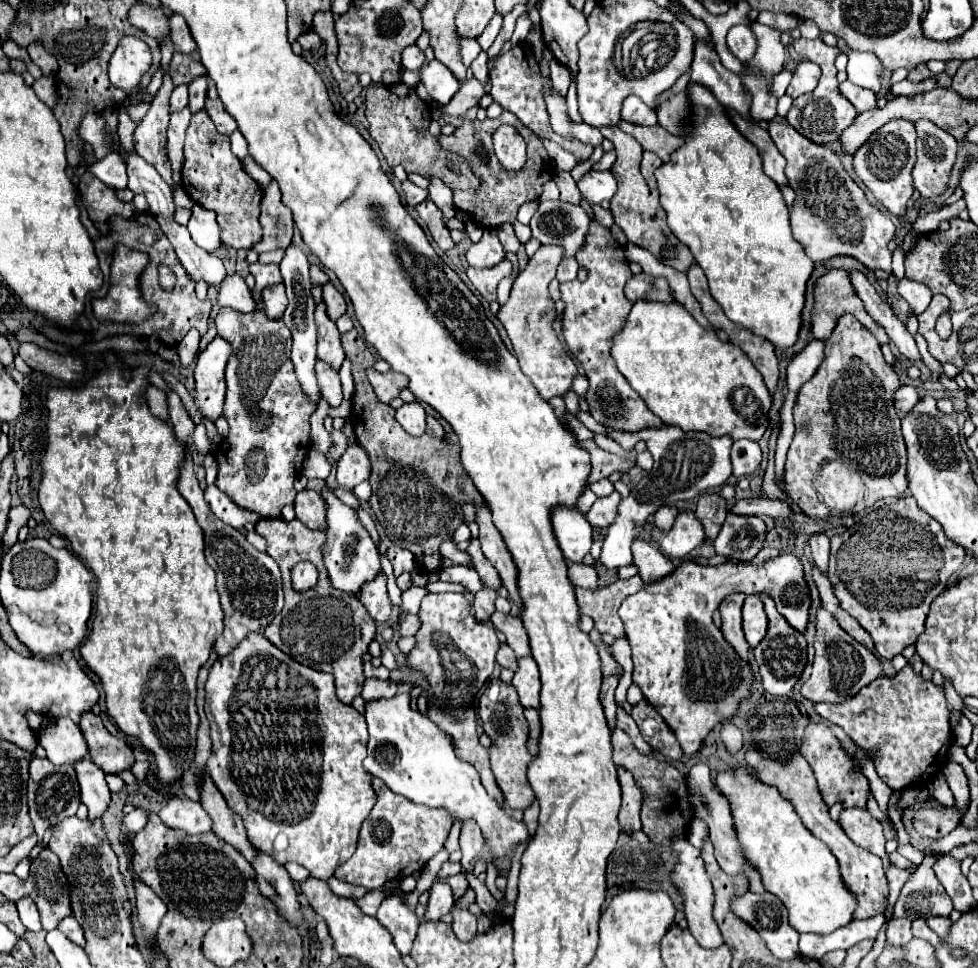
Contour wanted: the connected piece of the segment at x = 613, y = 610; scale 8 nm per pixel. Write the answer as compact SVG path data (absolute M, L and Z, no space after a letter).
M618 581L596 591L580 587L574 587L574 591L580 613L590 615L594 619L594 627L600 633L608 633L616 639L622 637L622 621L618 615L622 603L622 585Z

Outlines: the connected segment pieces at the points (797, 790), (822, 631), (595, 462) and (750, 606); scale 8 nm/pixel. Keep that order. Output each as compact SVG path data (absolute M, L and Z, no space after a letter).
M748 749L746 751L746 763L758 769L760 781L778 787L782 797L786 797L794 805L794 809L796 809L798 817L802 819L802 823L806 825L806 829L810 829L810 833L814 837L824 841L828 845L828 849L832 851L832 855L838 859L844 883L858 897L858 909L856 909L854 917L856 919L870 919L870 917L884 913L886 901L888 901L888 881L886 881L886 873L882 869L882 861L878 855L872 855L870 851L854 845L848 839L848 835L844 833L844 829L838 825L838 821L832 821L832 817L828 815L828 805L820 797L820 791L818 791L818 785L816 785L816 779L814 779L814 773L812 773L808 761L802 755L794 755L790 761L778 763L778 761L764 759L756 749Z
M818 609L818 621L816 621L816 641L814 641L816 653L814 653L814 665L810 679L800 687L802 697L810 701L824 701L824 703L844 703L850 697L854 697L862 687L866 687L872 679L880 677L882 665L874 653L870 653L864 645L854 641L840 625L838 621L826 611Z
M592 439L578 441L578 445L582 449L586 449L592 459L592 471L588 475L588 483L610 477L614 471L630 471L636 465L636 451L634 449L630 451L630 459L620 459L618 455L612 455L612 453L600 449Z
M748 595L742 607L742 629L746 635L746 641L750 643L750 647L756 647L764 635L766 635L766 627L768 627L768 617L764 613L764 605L760 601L758 595Z

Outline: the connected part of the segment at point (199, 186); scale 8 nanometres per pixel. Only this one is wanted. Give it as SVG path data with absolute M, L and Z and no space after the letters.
M206 111L192 115L186 129L184 155L186 161L182 167L182 187L194 203L200 203L216 213L216 219L220 221L222 243L234 249L250 249L256 245L262 239L262 227L258 221L262 191L258 183L242 169L240 159L230 151L230 139L216 131Z

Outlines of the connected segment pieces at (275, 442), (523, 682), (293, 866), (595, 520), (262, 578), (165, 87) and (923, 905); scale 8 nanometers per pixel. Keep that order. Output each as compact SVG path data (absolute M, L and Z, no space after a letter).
M226 307L220 309L214 321L218 335L232 345L232 359L228 359L226 365L228 391L224 405L224 417L230 425L230 433L220 443L220 455L216 455L220 467L216 487L228 493L244 509L260 513L262 517L280 517L282 507L294 503L294 479L300 475L302 461L310 451L310 415L318 405L300 393L300 383L296 381L290 359L292 339L282 319L270 319L260 311L241 313Z
M532 657L518 659L518 671L514 673L512 685L520 695L520 703L524 707L540 709L540 675L538 665Z
M288 863L288 865L284 865L286 867L286 871L290 873L290 877L294 879L294 881L306 881L310 875L308 875L308 869L306 867L302 867L302 865L298 865L298 863Z
M612 493L608 497L600 497L592 509L584 515L586 521L592 525L592 527L608 527L612 525L614 517L616 517L616 507L618 507L618 501L620 501L620 493Z
M192 437L186 441L186 459L180 467L180 477L178 477L178 491L180 495L190 503L198 525L204 531L204 555L208 565L216 571L216 589L220 593L220 603L224 611L224 631L214 643L214 651L222 657L230 653L244 637L246 633L252 631L264 631L276 613L280 613L284 605L284 593L282 593L282 579L280 579L280 569L276 561L268 553L256 551L244 537L242 531L226 525L220 521L210 507L204 501L204 491L198 485L198 479L194 475L194 465L192 465Z
M164 75L164 83L156 93L150 111L134 129L134 149L140 157L144 157L150 165L156 167L156 171L164 177L164 181L170 183L170 187L180 187L180 183L172 179L172 169L166 155L166 129L170 121L168 99L172 95L172 89L172 79Z
M926 857L918 871L904 883L894 917L926 919L930 915L950 915L952 901L932 871L936 859L938 857Z

